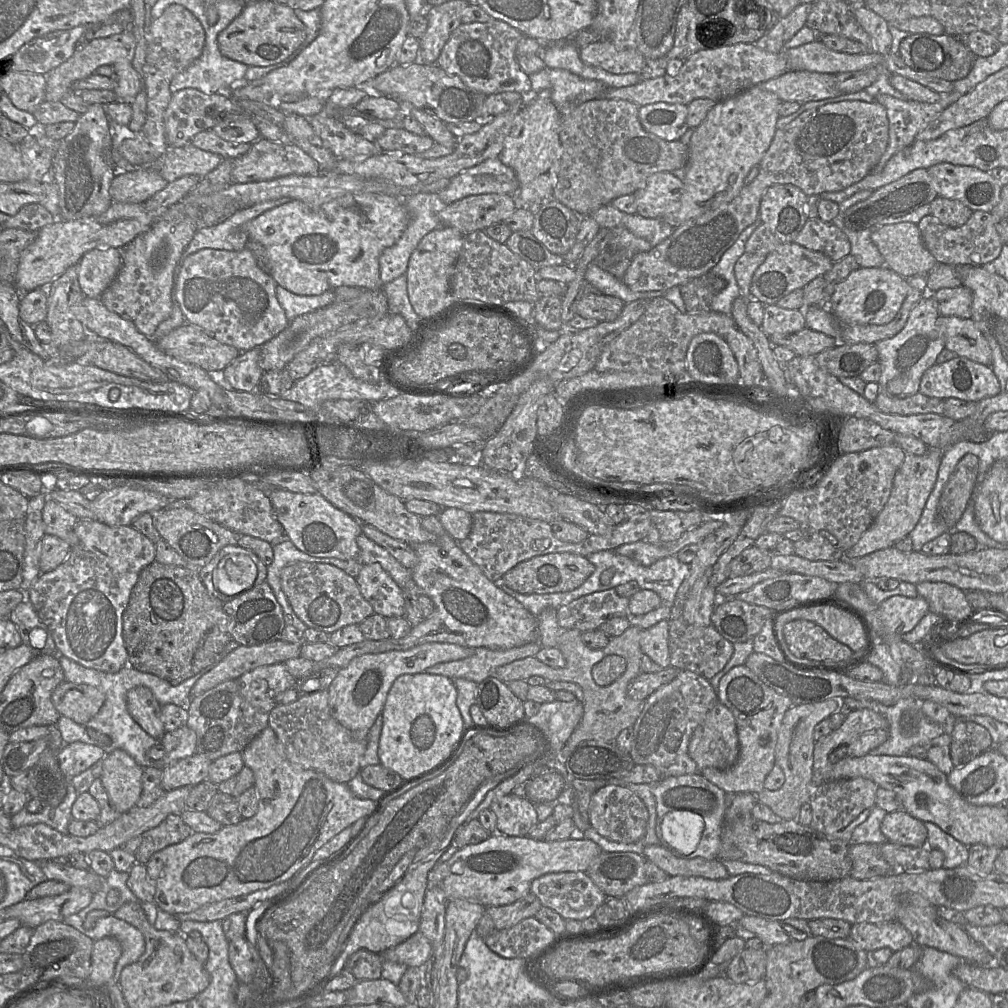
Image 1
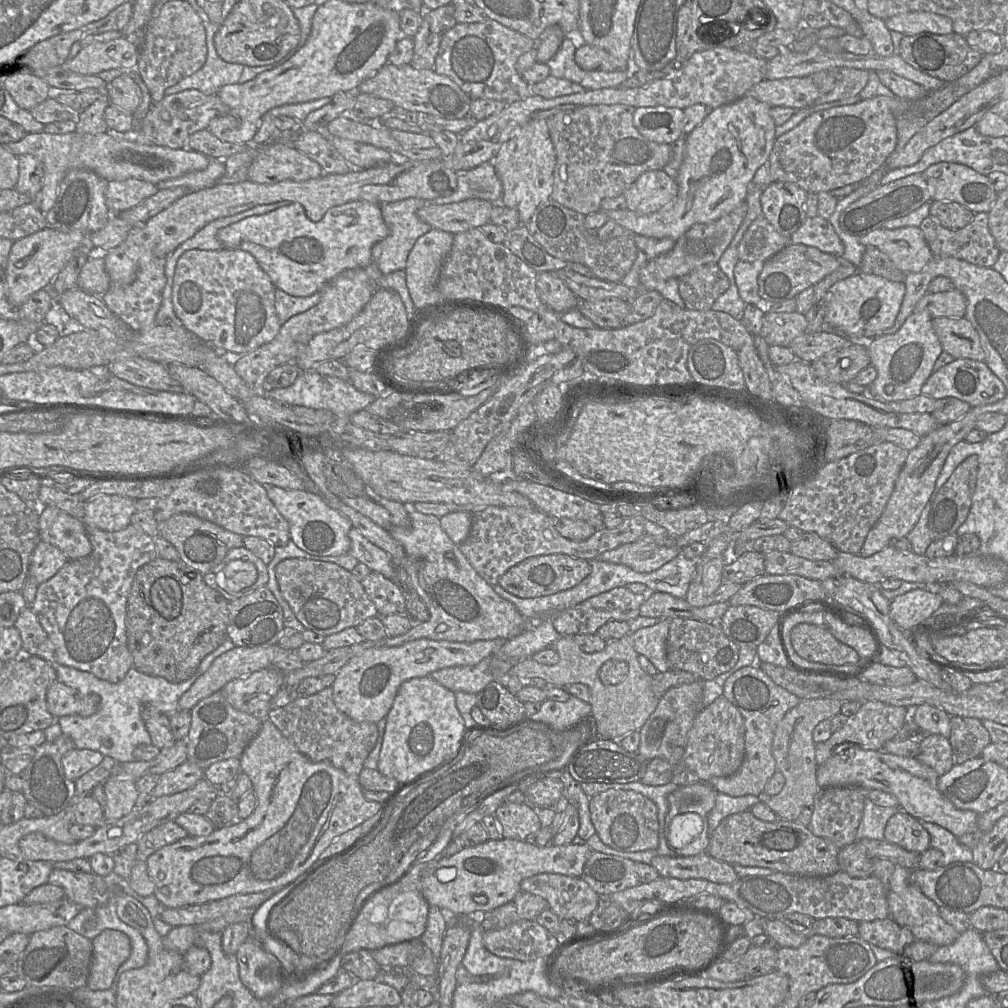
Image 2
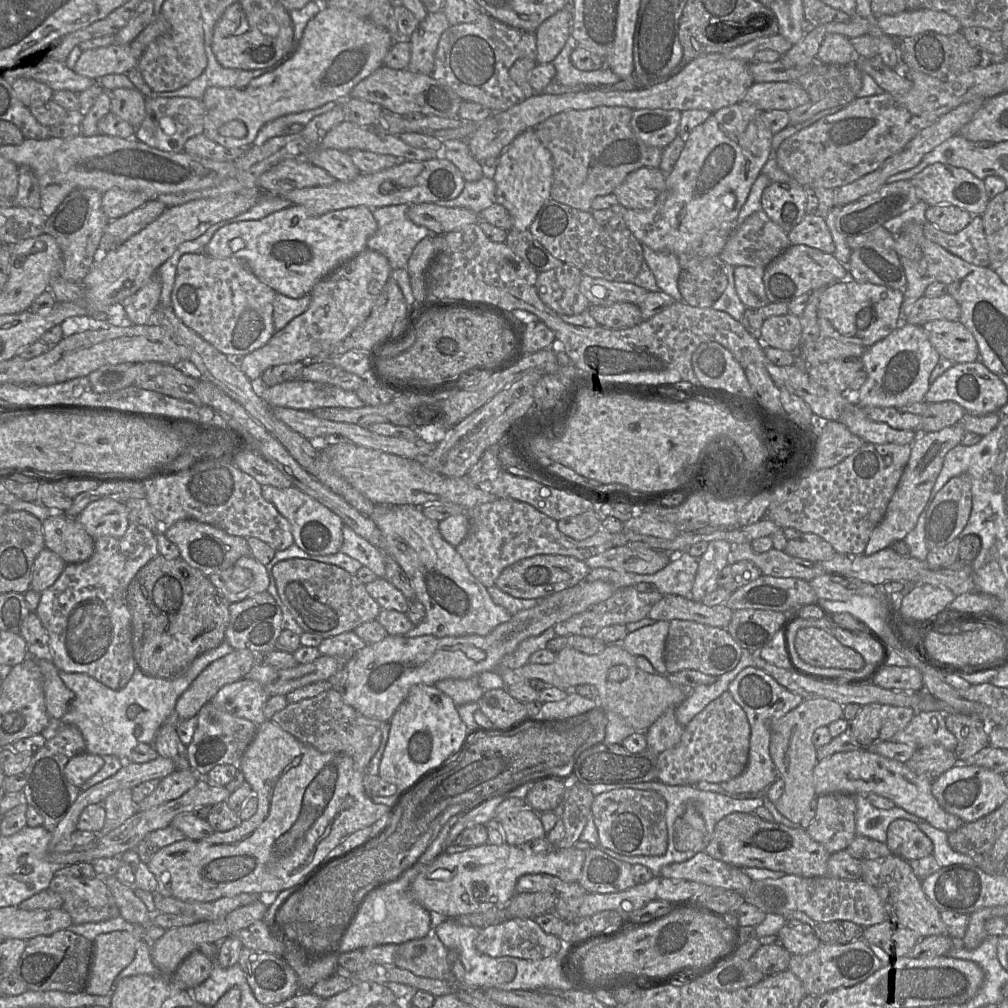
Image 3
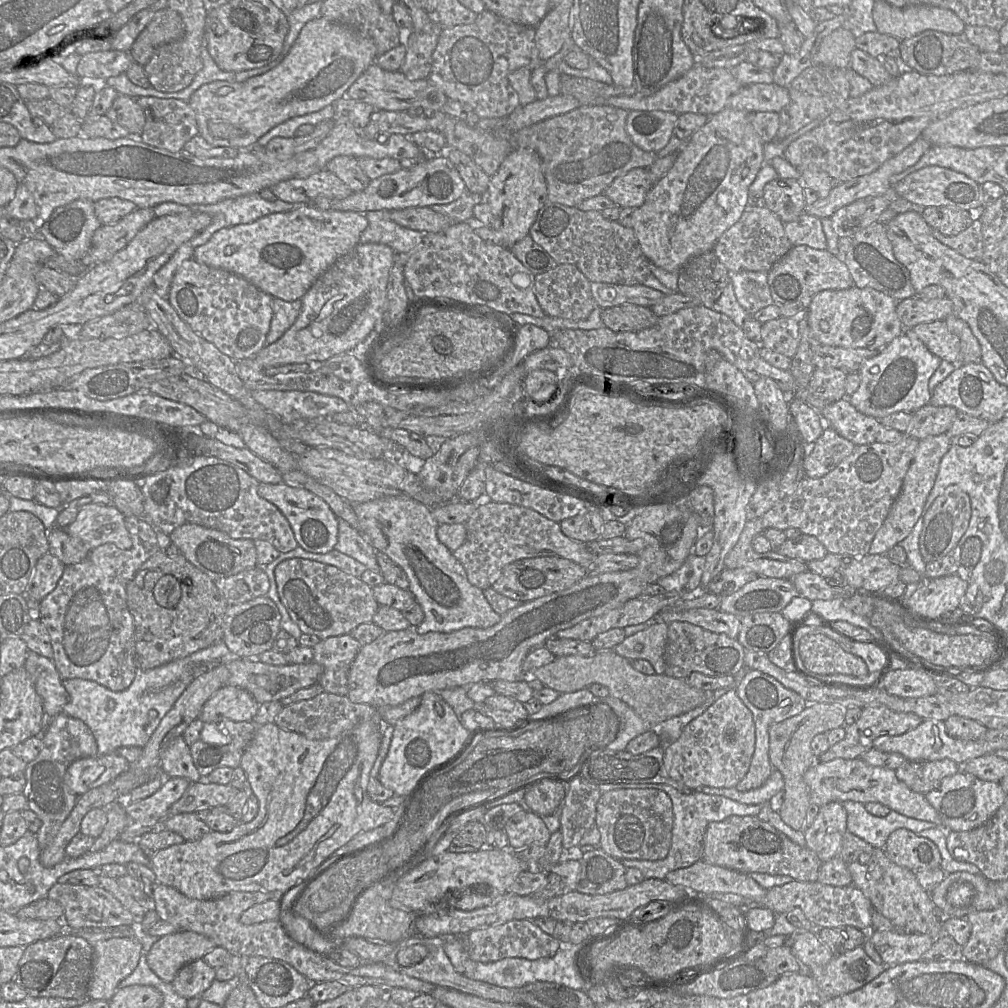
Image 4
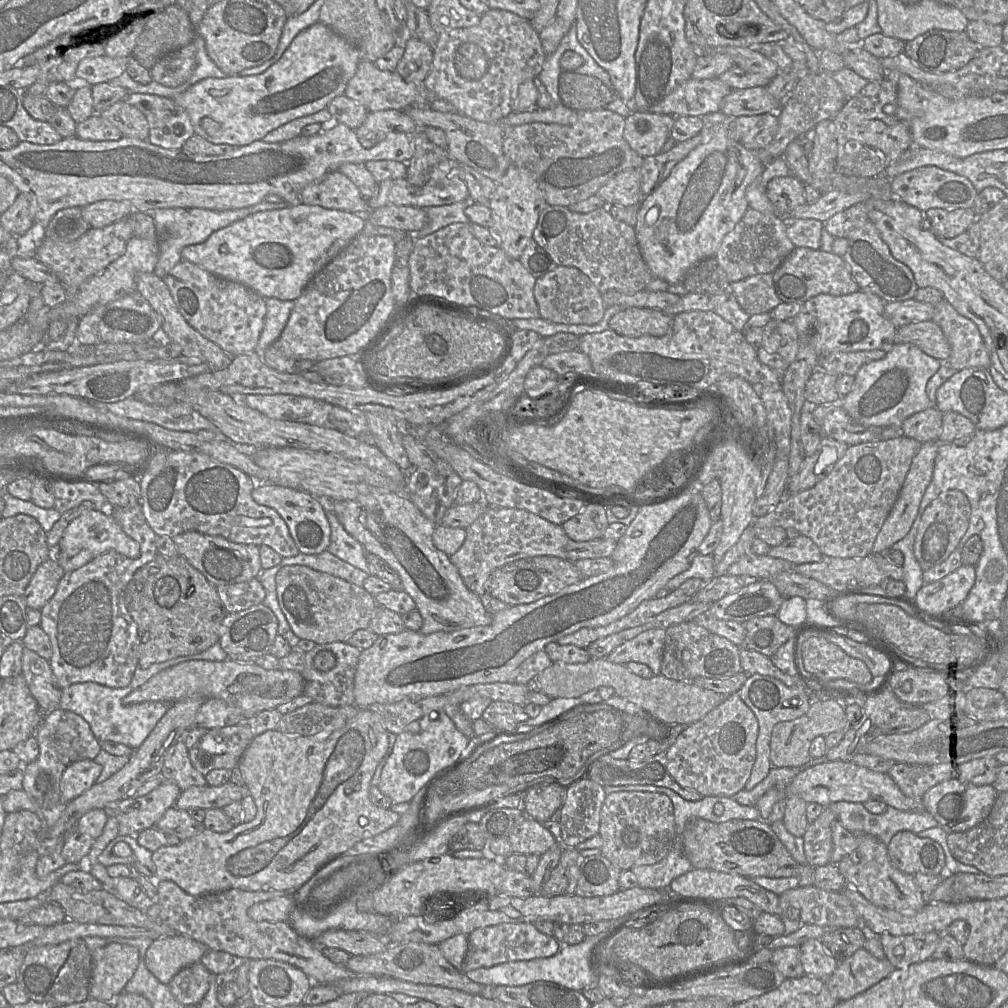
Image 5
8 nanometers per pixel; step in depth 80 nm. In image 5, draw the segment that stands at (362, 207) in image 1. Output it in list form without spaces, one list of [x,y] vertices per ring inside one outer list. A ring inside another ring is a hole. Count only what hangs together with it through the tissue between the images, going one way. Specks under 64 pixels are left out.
[[[305,204],[258,212],[213,232],[200,244],[185,247],[181,256],[221,278],[238,282],[264,298],[295,301],[307,284],[338,256],[360,233],[365,220],[354,213]]]

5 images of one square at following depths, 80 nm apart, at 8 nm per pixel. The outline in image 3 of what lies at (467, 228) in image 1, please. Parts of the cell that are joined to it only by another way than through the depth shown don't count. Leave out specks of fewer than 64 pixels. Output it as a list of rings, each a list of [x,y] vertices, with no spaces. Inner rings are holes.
[[[436,203],[410,205],[407,216],[414,224],[428,228],[433,235],[444,235],[481,220],[479,214],[469,209],[447,208]]]

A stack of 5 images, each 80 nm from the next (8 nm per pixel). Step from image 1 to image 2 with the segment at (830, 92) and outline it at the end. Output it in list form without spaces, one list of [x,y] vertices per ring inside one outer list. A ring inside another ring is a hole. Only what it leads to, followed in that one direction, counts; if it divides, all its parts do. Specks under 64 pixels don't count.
[[[810,76],[768,80],[755,84],[746,95],[772,107],[800,110],[814,105],[819,91]]]

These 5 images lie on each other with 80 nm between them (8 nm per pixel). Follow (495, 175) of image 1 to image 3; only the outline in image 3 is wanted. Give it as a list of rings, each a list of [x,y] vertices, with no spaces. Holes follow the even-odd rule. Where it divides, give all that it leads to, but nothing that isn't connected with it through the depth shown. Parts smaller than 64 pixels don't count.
[[[489,174],[475,182],[466,182],[461,194],[452,199],[435,202],[447,208],[465,208],[477,214],[495,203],[496,183]]]

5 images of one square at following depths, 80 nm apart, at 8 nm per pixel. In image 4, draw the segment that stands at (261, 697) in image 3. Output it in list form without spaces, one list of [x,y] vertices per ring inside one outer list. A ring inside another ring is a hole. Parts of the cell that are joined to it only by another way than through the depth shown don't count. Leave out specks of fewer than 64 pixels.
[[[224,685],[206,701],[198,718],[203,723],[253,721],[259,705],[248,691]]]

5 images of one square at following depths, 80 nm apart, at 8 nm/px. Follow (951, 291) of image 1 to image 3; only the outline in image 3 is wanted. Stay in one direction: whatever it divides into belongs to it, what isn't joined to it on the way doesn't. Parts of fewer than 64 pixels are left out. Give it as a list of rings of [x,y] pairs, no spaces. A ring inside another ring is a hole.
[[[949,293],[939,297],[925,295],[912,304],[902,304],[902,322],[923,326],[933,320],[959,320],[961,308]]]

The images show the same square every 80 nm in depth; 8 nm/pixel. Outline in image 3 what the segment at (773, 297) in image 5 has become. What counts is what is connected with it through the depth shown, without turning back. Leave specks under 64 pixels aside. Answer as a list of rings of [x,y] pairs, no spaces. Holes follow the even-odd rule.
[[[759,266],[734,268],[735,289],[746,308],[760,309],[770,303],[763,284],[764,269],[765,267]]]

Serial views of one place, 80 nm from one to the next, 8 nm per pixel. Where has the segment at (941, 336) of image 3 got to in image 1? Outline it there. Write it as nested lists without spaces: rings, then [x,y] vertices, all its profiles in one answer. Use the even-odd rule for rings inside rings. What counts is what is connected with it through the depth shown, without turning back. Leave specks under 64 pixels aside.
[[[940,315],[937,325],[944,336],[947,349],[957,356],[991,366],[991,348],[972,318]]]

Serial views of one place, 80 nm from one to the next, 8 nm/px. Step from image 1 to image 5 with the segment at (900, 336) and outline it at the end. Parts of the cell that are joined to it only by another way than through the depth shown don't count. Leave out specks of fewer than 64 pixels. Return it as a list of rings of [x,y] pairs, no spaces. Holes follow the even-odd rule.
[[[894,343],[883,359],[863,365],[855,375],[852,390],[841,398],[841,405],[857,424],[866,427],[898,427],[909,416],[932,407],[926,394],[928,380],[942,361],[911,343]]]

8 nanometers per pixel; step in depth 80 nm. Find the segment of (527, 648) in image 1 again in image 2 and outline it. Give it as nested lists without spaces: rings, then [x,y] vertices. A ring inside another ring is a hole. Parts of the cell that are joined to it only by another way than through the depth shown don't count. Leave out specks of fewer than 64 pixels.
[[[492,656],[473,666],[448,667],[432,672],[429,676],[447,689],[456,692],[478,694],[491,681]]]

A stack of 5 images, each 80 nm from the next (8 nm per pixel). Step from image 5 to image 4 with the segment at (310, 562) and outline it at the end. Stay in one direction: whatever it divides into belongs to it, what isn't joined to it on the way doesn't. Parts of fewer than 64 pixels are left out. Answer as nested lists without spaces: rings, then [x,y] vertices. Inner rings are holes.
[[[297,546],[295,549],[286,552],[280,553],[280,555],[273,561],[277,562],[277,565],[284,560],[291,558],[303,558],[313,561],[318,561],[327,565],[334,566],[343,572],[350,574],[354,577],[360,578],[364,571],[366,571],[366,566],[361,562],[358,562],[351,556],[348,556],[340,551],[333,549],[332,551],[322,554],[322,553],[312,553],[304,550],[300,546]]]

